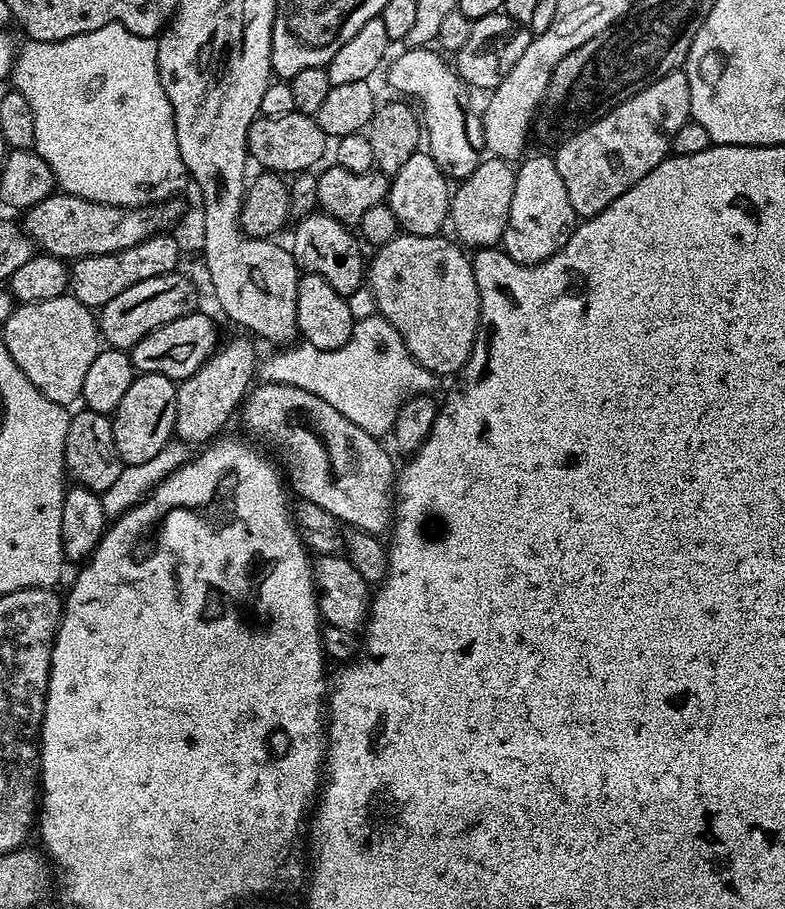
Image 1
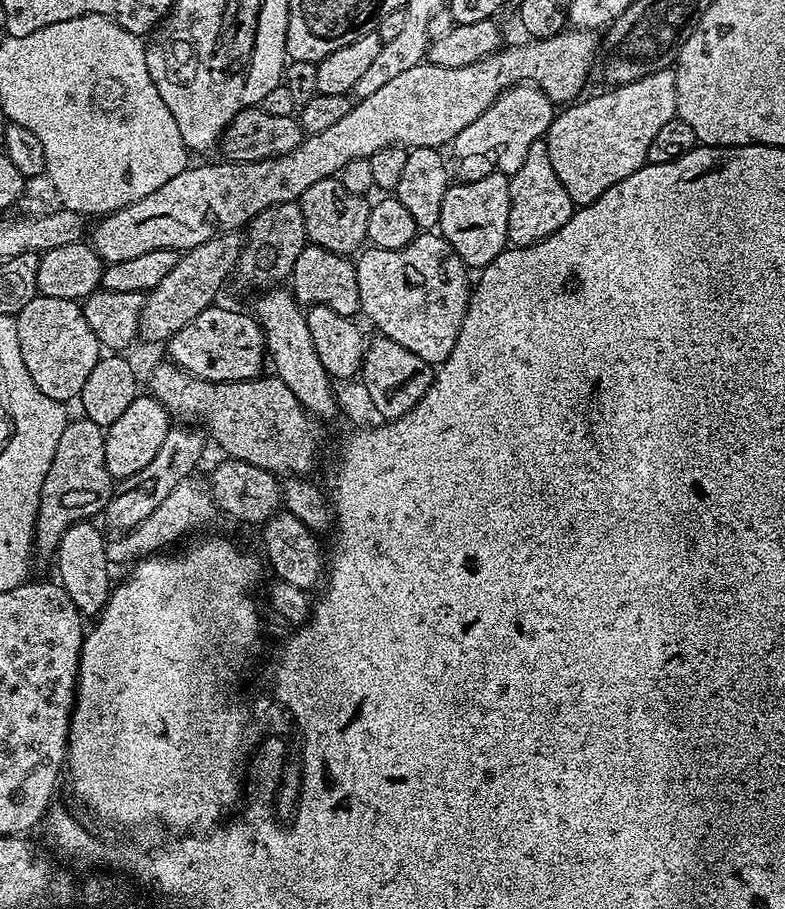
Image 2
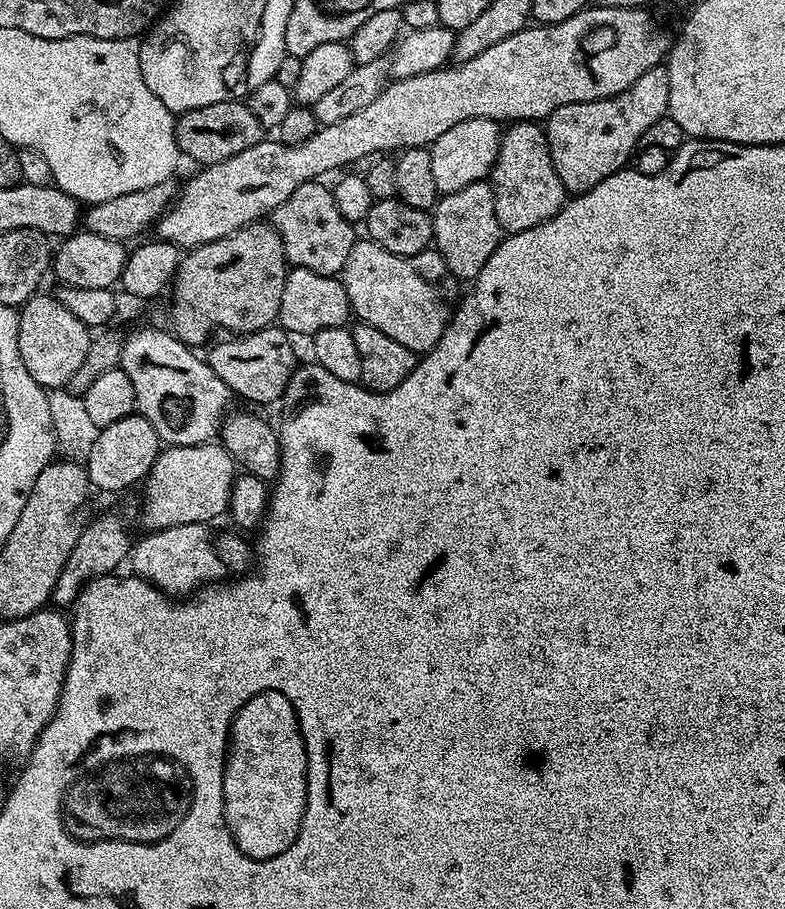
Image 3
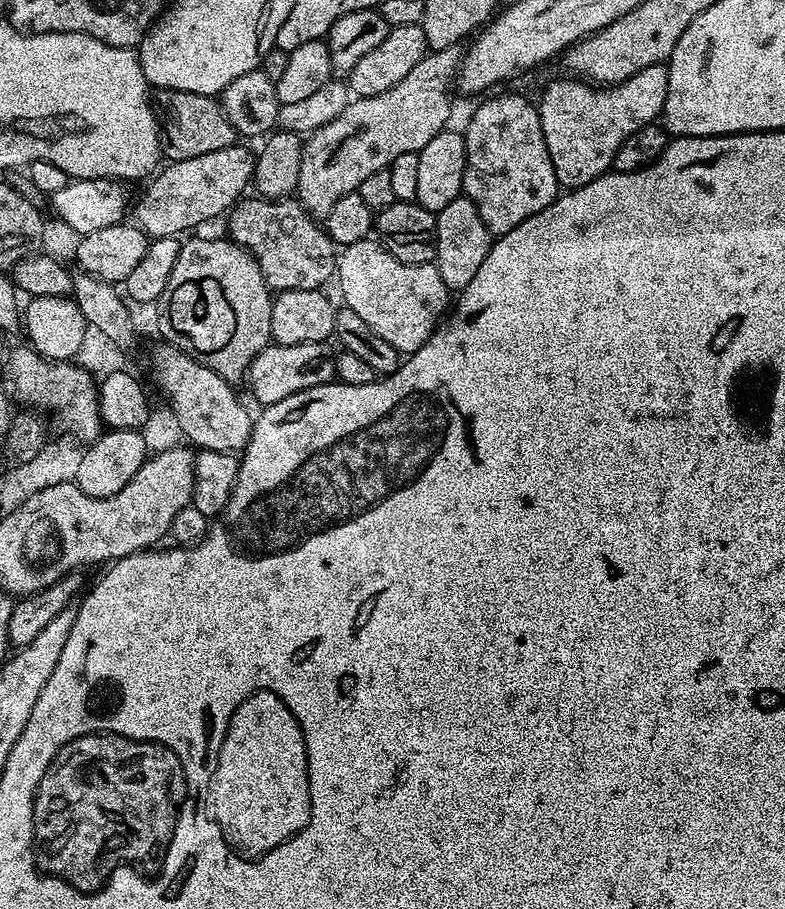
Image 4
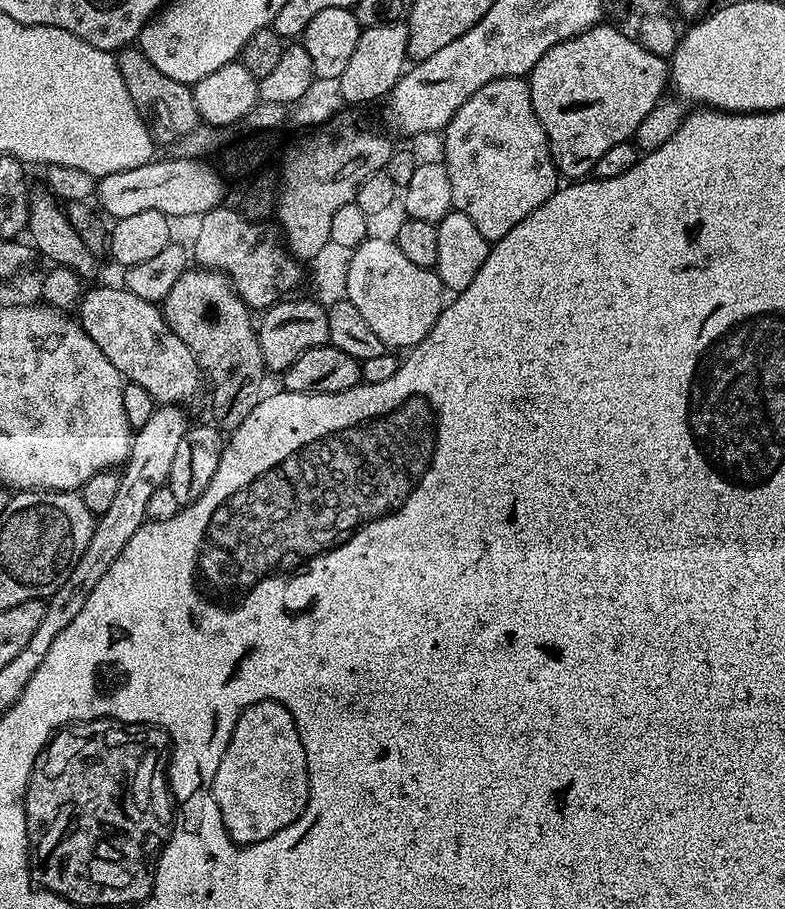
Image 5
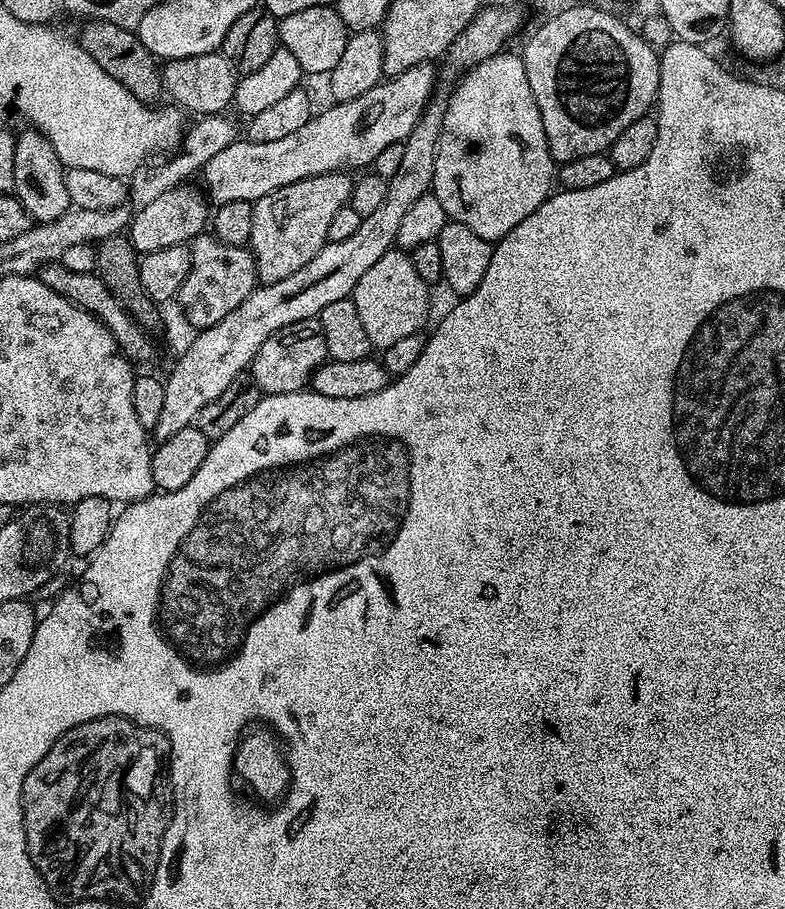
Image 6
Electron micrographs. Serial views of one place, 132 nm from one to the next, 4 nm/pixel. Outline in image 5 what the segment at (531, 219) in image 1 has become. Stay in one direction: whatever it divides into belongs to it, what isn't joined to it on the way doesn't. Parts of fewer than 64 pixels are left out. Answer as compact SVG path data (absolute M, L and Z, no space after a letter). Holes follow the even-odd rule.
M507 76L486 82L482 90L470 94L458 114L445 126L442 162L450 174L450 194L455 211L466 214L478 234L495 242L510 234L558 187L556 163L548 149L548 139L534 114L527 79Z

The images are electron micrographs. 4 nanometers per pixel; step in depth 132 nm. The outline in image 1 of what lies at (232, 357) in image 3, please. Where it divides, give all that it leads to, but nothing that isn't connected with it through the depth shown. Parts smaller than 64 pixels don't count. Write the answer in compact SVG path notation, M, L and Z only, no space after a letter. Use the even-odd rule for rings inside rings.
M194 310L182 318L174 318L174 322L166 322L166 326L158 326L158 330L150 330L150 334L146 334L130 349L133 369L137 373L162 374L177 382L197 372L218 347L216 324L200 311Z

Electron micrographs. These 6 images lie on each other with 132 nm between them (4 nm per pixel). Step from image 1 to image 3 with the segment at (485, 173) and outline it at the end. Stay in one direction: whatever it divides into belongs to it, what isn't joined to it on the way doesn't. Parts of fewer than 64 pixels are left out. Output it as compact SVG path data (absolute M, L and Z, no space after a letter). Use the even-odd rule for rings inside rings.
M488 180L470 182L470 186L454 190L454 194L441 195L430 215L435 251L439 252L457 281L475 280L502 239L498 214L494 210L494 190L491 183Z

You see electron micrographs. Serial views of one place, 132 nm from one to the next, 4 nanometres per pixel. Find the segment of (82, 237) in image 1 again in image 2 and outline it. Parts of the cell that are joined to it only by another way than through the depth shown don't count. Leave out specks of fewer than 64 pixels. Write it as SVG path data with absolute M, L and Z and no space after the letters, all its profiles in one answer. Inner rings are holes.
M569 27L563 32L554 34L550 38L523 41L525 44L512 44L501 47L499 52L490 54L478 62L470 62L470 66L434 66L427 62L413 66L386 82L386 86L365 100L356 100L350 114L346 114L334 126L327 130L305 135L297 148L283 152L281 156L271 156L258 162L219 162L220 164L200 164L189 166L182 170L182 174L170 178L166 186L158 186L154 194L146 194L146 198L138 198L130 206L122 206L116 212L99 217L96 224L91 225L90 243L99 254L105 265L114 262L127 262L129 258L138 258L141 254L150 254L150 250L174 250L183 254L189 248L209 242L215 236L225 232L235 232L243 229L262 210L270 206L278 206L282 202L299 201L300 196L314 186L314 182L331 180L346 166L346 162L366 160L369 156L378 154L378 150L389 148L395 144L402 148L438 148L443 149L451 145L452 140L474 118L482 118L486 110L495 102L507 88L514 88L518 84L529 83L541 88L557 105L564 106L575 101L581 95L584 83L592 72L592 63L598 60L598 36L595 31L587 28Z

